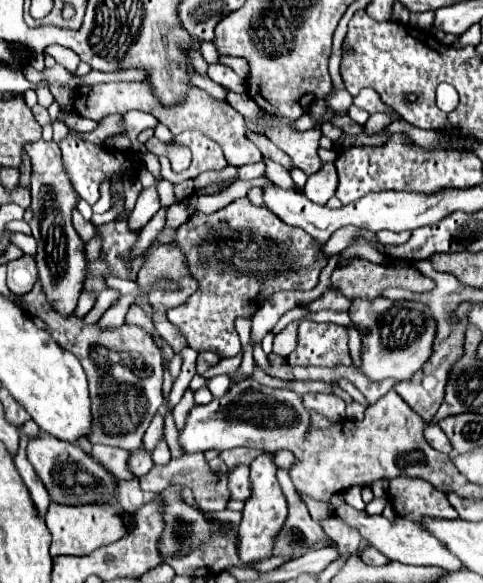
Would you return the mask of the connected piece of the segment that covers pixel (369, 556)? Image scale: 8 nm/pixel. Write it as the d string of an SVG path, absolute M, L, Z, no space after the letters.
M368 546L368 548L364 548L364 552L360 554L360 558L362 558L362 562L366 562L366 564L370 564L370 566L380 566L380 564L386 564L388 562L388 558L384 556L384 554L380 554L376 548L372 548L372 546Z

